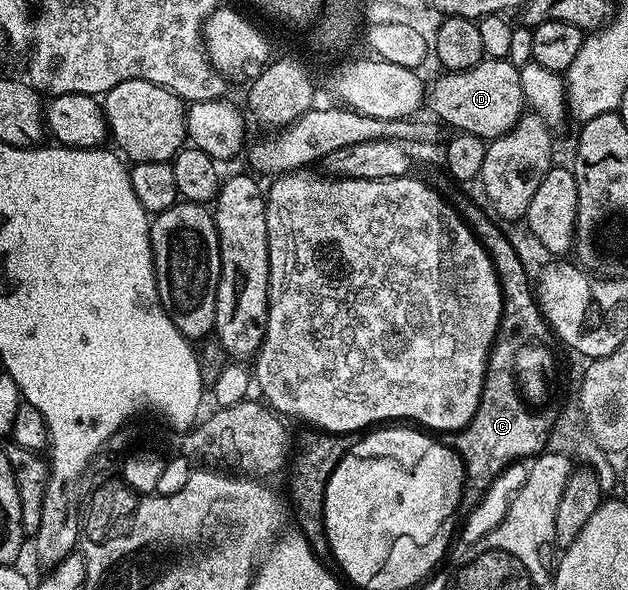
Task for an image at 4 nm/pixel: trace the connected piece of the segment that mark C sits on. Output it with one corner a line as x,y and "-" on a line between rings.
481,208
463,209
462,215
492,259
502,290
502,318
500,328
496,331
496,340
492,343
492,353
488,355
478,410
468,427
460,429
450,440
451,447
459,452
460,459
464,461
466,483
464,492
460,495
460,508
468,512
479,506
480,499
487,494
492,479
499,472
506,471
515,460
527,461
545,451
548,438
554,431
553,413
531,412
533,409
521,392
516,367
516,355
525,345
535,345
543,341
544,335
549,335
548,321
542,314
537,293
534,291
533,277
532,280
528,277
528,268
524,265
519,250
512,245
511,238
499,228
501,225

